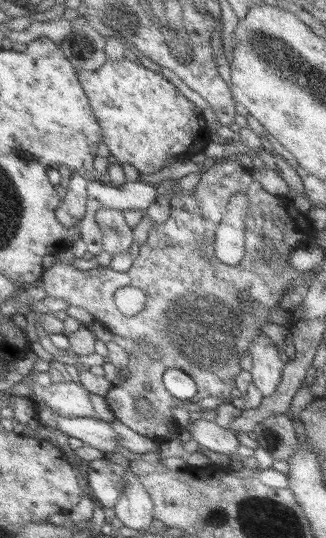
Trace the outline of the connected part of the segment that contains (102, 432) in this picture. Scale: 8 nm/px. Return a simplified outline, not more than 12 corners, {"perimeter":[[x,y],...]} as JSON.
{"perimeter":[[54,414],[56,429],[103,453],[118,449],[117,435],[95,417]]}

